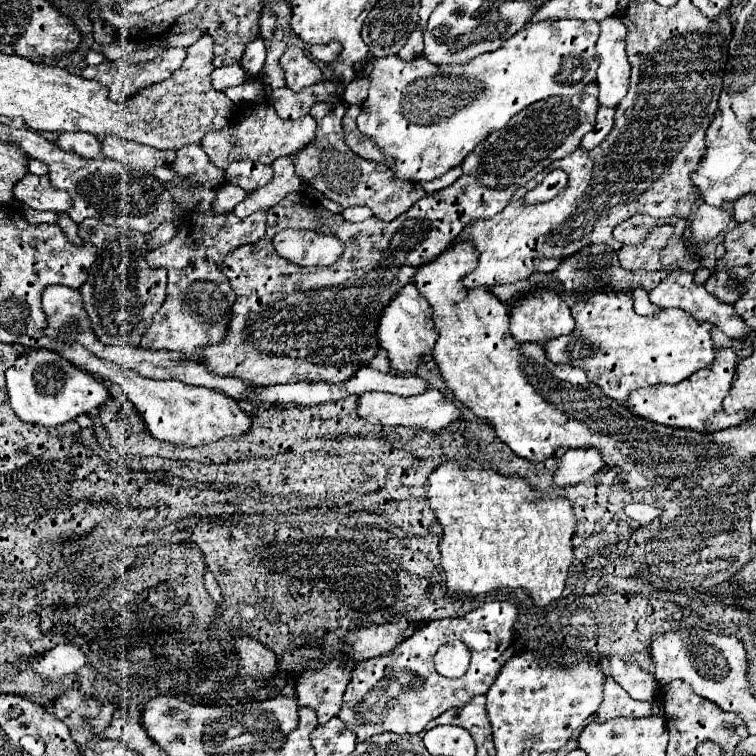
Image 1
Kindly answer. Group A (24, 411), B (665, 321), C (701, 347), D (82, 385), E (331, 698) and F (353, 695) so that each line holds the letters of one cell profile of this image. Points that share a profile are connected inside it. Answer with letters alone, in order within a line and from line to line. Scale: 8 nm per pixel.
A D
B C
E
F

